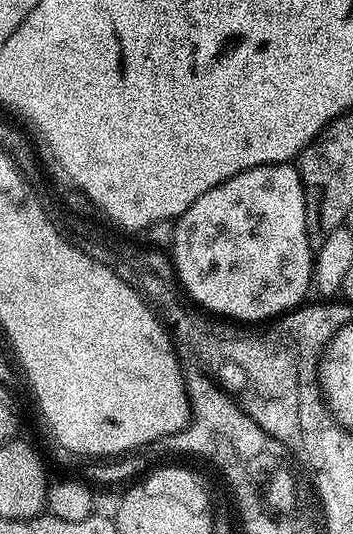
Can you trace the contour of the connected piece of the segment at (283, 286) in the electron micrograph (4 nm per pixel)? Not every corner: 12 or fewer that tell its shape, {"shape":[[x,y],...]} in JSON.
{"shape":[[261,165],[177,218],[191,302],[266,323],[312,289],[302,179]]}

